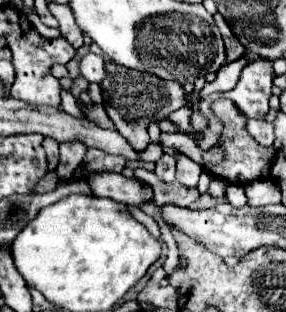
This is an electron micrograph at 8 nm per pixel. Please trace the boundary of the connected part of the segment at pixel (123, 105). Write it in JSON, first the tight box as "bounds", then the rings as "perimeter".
{"bounds":[100,60,188,152],"perimeter":[[[112,60],[106,62],[106,80],[100,82],[104,108],[114,122],[116,130],[130,142],[130,146],[140,152],[150,144],[148,124],[156,120],[156,116],[168,116],[174,110],[186,106],[188,94],[184,92],[182,84],[162,80],[158,76],[150,76],[148,72],[134,72],[132,68],[122,68]]]}

